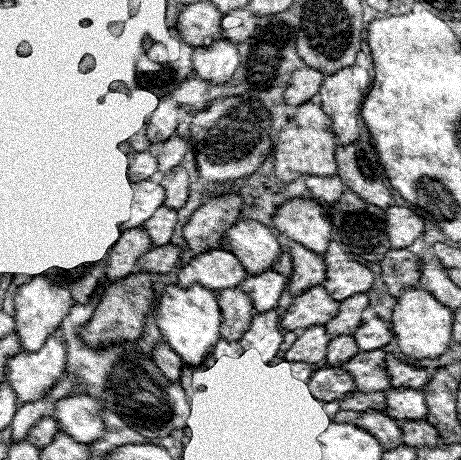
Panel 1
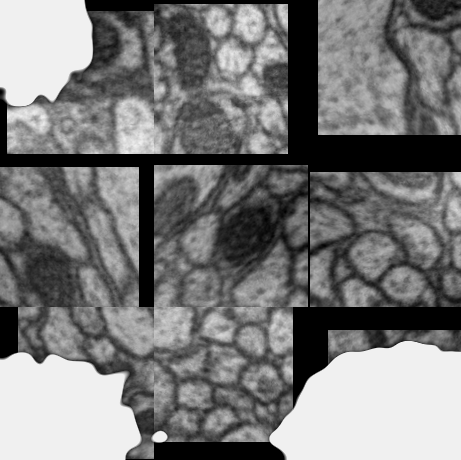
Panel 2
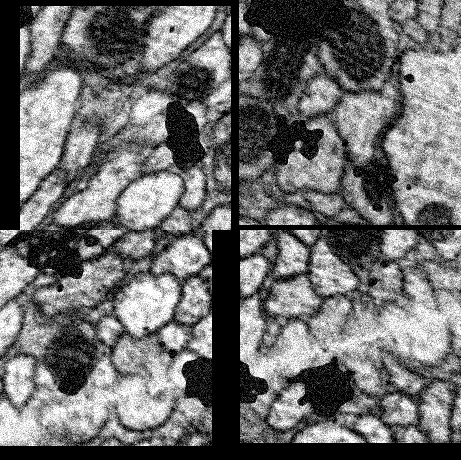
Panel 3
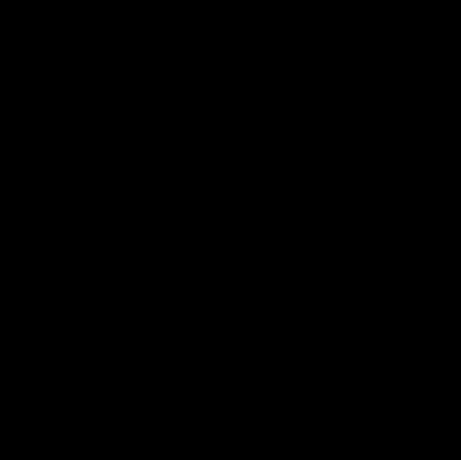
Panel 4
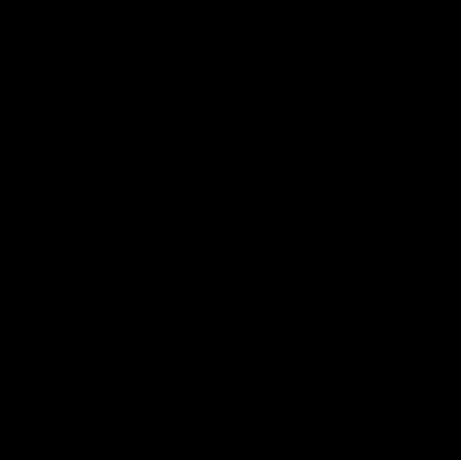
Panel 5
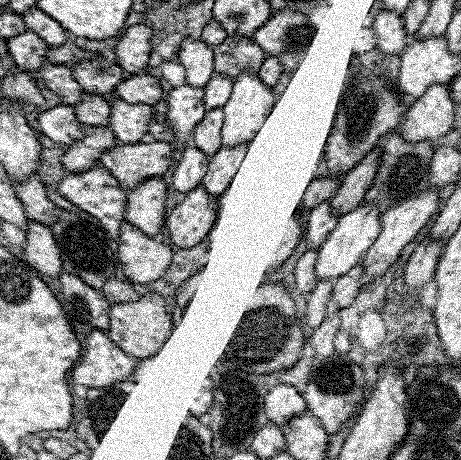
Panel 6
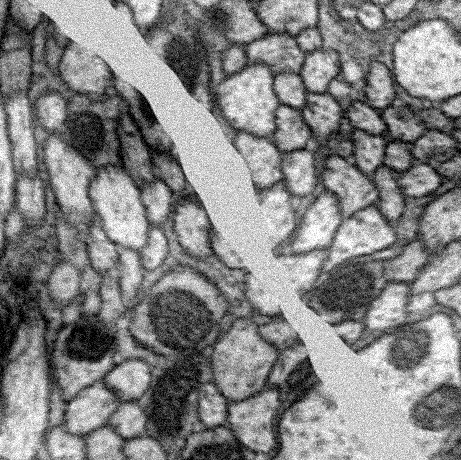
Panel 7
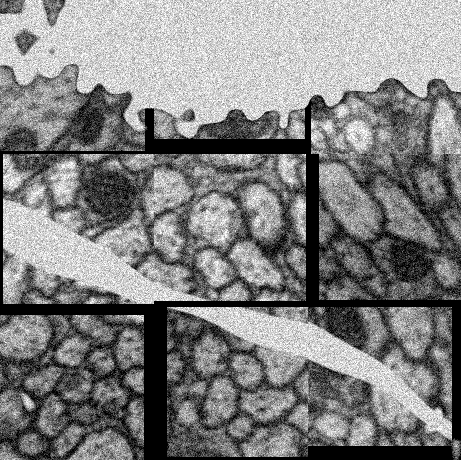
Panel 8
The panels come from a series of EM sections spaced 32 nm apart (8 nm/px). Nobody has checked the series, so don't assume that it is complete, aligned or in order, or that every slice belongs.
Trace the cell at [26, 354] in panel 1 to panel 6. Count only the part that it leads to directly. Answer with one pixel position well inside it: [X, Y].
[427, 61]

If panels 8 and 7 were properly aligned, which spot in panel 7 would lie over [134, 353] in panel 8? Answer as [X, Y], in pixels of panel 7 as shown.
[366, 146]

